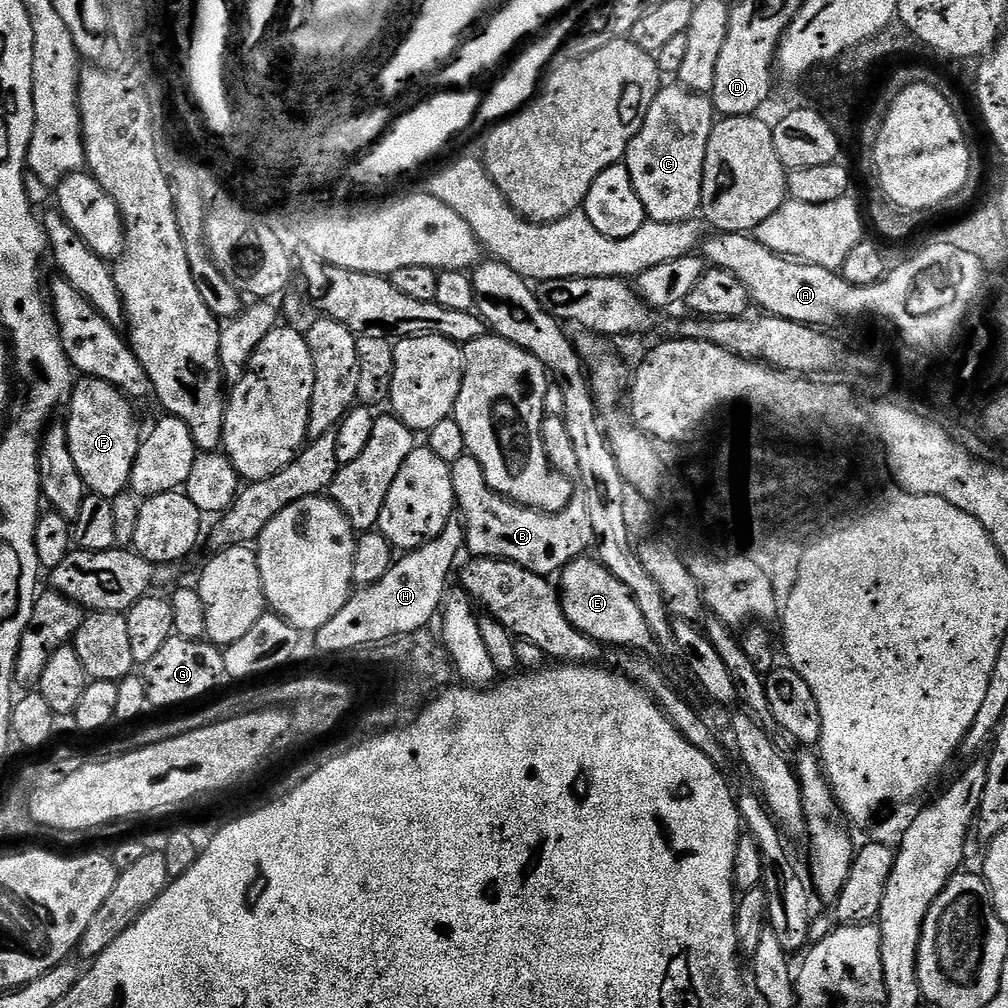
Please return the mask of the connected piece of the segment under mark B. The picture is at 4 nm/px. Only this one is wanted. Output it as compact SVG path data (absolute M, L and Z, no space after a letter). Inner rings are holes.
M462 455L450 466L452 469L452 489L454 490L454 498L456 499L455 507L458 509L459 519L462 521L462 527L464 530L464 543L466 545L467 551L472 551L471 555L476 558L487 558L489 560L509 560L514 562L518 566L522 566L526 570L535 572L537 576L542 576L545 578L551 577L551 572L553 574L559 573L565 568L571 560L577 559L581 555L580 552L580 524L576 520L563 520L565 517L560 514L549 514L547 512L538 512L534 508L525 508L521 505L514 504L512 501L505 498L505 496L500 496L496 492L493 492L491 488L488 487L486 481L484 481L484 475L482 470L478 466L478 462L470 455Z

